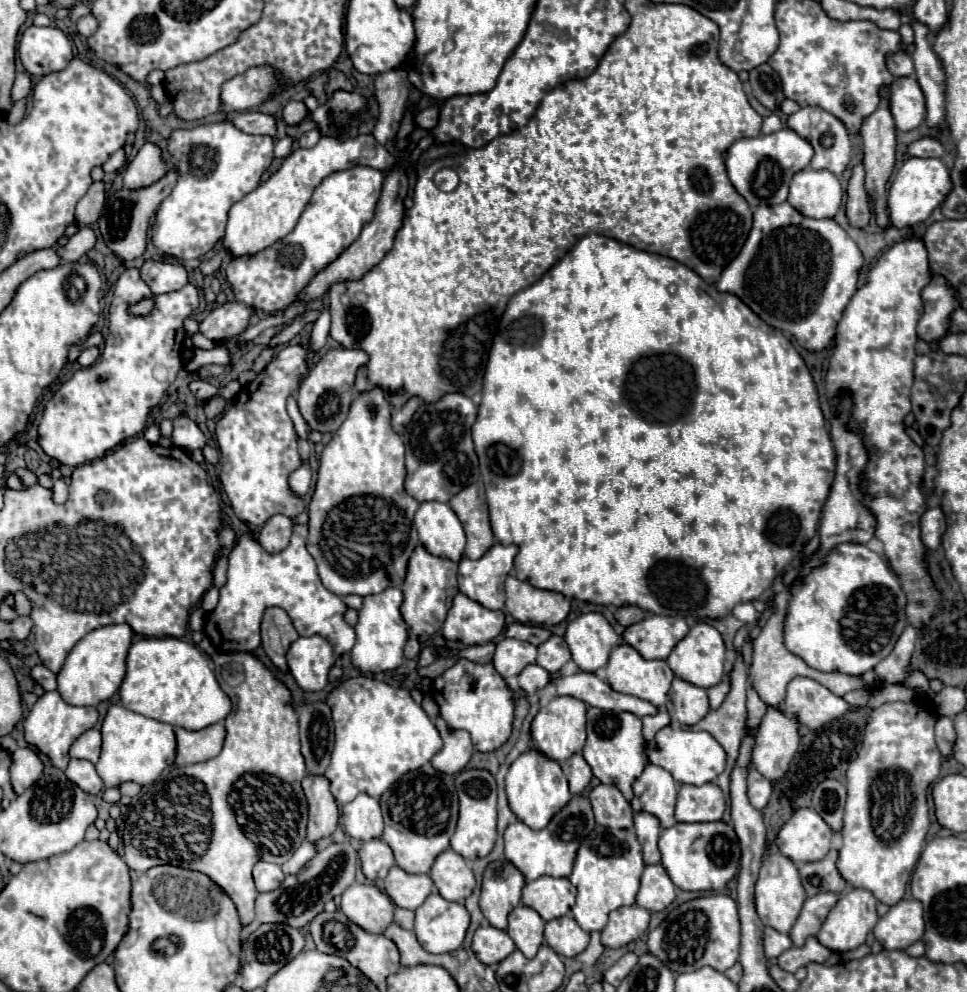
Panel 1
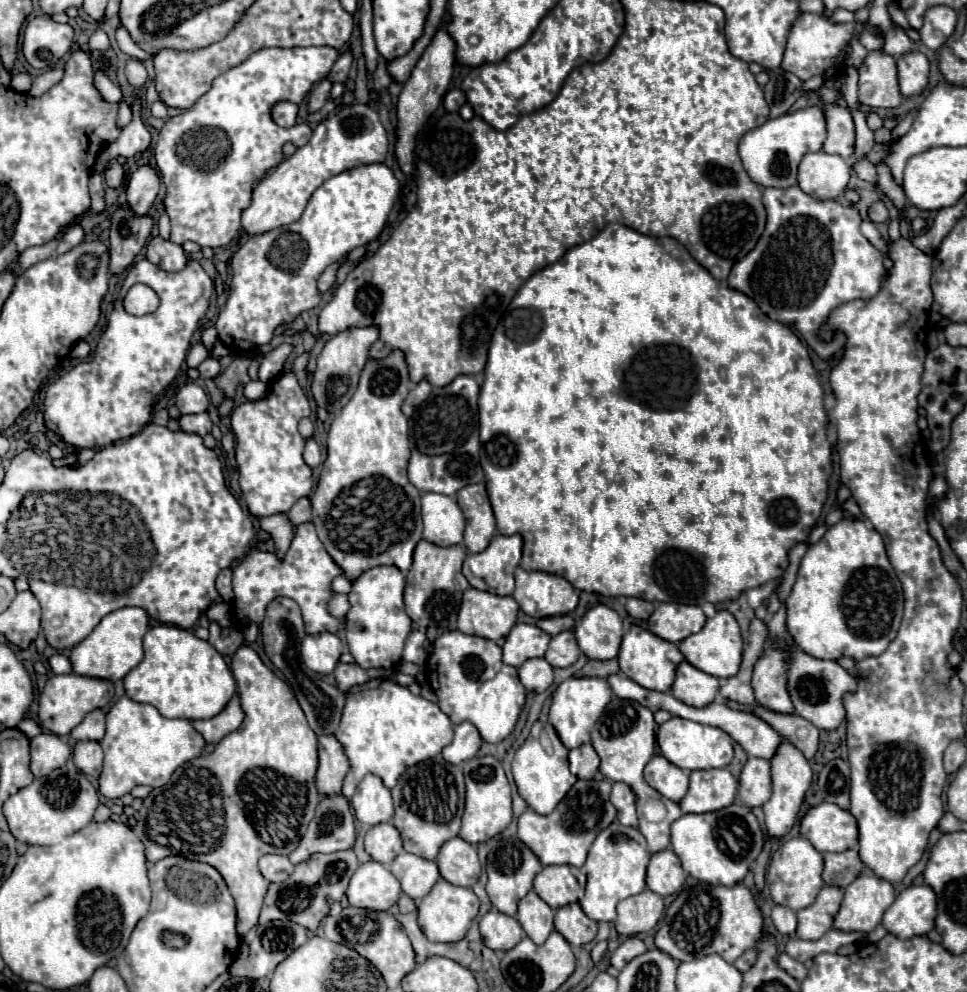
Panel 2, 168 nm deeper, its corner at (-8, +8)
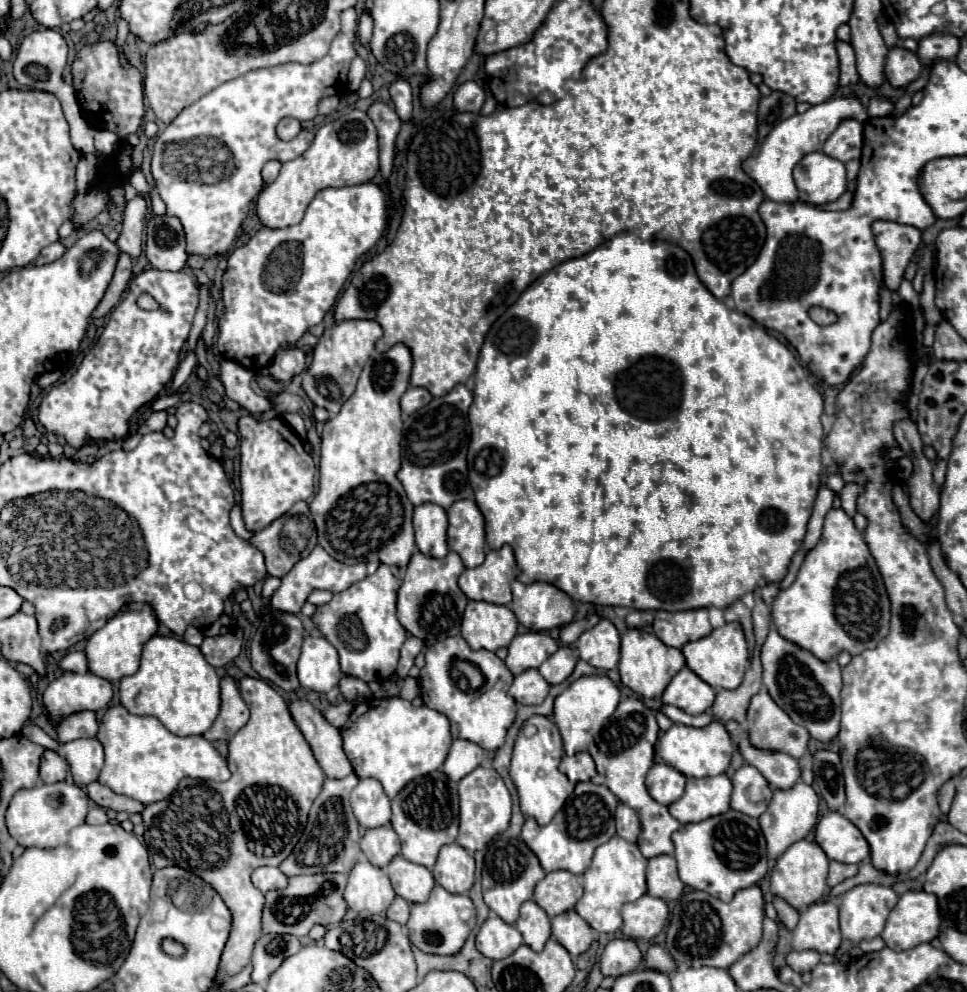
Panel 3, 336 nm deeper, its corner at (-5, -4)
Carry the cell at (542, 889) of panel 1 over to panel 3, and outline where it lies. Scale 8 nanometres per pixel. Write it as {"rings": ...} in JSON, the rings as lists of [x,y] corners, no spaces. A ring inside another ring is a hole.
{"rings":[[[569,870],[549,872],[537,886],[533,900],[547,912],[549,918],[573,910],[583,894],[583,886]]]}

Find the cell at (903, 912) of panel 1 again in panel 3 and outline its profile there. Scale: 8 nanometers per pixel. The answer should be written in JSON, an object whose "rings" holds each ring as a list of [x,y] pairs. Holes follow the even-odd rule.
{"rings":[[[907,890],[905,894],[899,896],[899,902],[891,910],[885,930],[881,932],[881,938],[887,944],[887,948],[903,952],[903,950],[915,948],[923,942],[931,942],[939,934],[939,926],[941,926],[941,916],[939,916],[937,896],[929,894],[925,890]]]}

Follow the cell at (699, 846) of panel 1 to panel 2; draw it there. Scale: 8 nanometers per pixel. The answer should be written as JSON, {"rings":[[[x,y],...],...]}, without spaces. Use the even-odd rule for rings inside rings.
{"rings":[[[726,806],[724,810],[712,812],[712,814],[684,814],[670,826],[672,830],[672,850],[680,858],[682,868],[696,880],[708,882],[712,886],[734,886],[740,882],[750,866],[756,862],[758,854],[762,852],[762,828],[756,820],[756,816],[750,812],[748,806]]]}

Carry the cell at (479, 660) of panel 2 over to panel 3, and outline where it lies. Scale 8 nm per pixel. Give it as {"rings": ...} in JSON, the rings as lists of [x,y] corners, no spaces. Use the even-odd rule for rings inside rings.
{"rings":[[[461,636],[435,642],[425,652],[425,666],[421,668],[421,674],[419,674],[423,702],[429,708],[449,718],[453,738],[475,742],[487,752],[493,752],[499,746],[503,746],[505,734],[515,720],[517,702],[507,694],[511,682],[513,682],[513,674],[509,674],[505,662],[497,658],[495,652],[471,650]],[[463,662],[473,664],[481,672],[483,676],[481,686],[475,688],[475,684],[469,682],[469,678],[465,676]]]}

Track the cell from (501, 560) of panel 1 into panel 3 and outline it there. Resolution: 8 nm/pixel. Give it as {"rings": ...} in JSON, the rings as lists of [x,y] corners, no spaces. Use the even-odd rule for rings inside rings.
{"rings":[[[511,546],[489,550],[485,562],[477,568],[469,568],[459,578],[459,588],[471,600],[483,600],[491,604],[511,602],[511,578],[517,564]]]}

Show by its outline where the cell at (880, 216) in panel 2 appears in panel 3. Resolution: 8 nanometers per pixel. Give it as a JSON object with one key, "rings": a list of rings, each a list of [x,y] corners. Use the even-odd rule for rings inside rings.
{"rings":[[[879,220],[873,224],[873,234],[883,256],[883,282],[895,292],[903,280],[907,264],[921,246],[921,230]]]}

